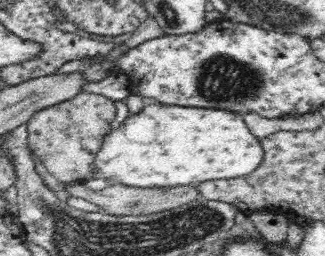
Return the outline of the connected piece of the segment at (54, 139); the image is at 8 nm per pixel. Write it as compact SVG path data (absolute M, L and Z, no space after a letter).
M86 90L76 94L73 99L40 109L26 123L31 152L58 181L88 184L99 177L94 164L105 137L110 135L116 112L116 104L112 99Z

